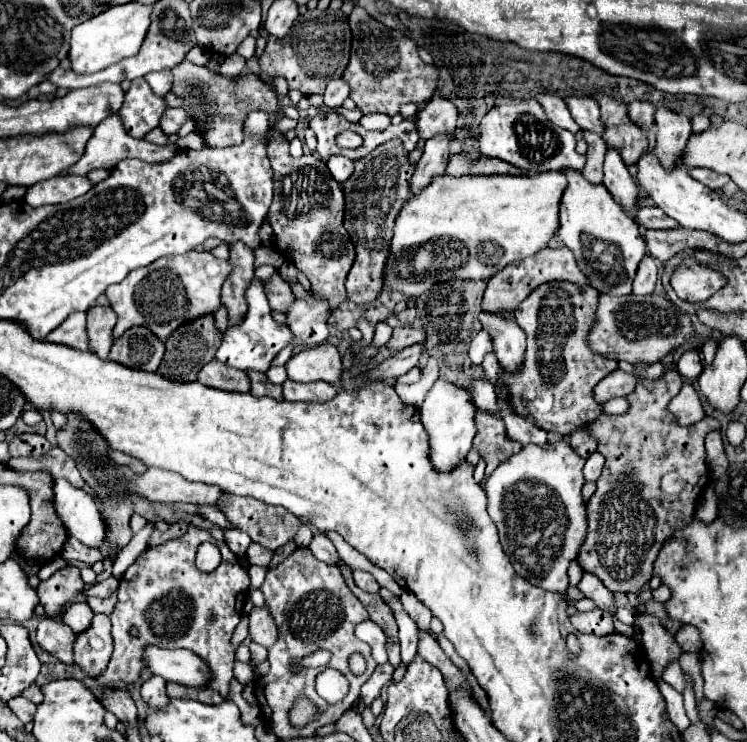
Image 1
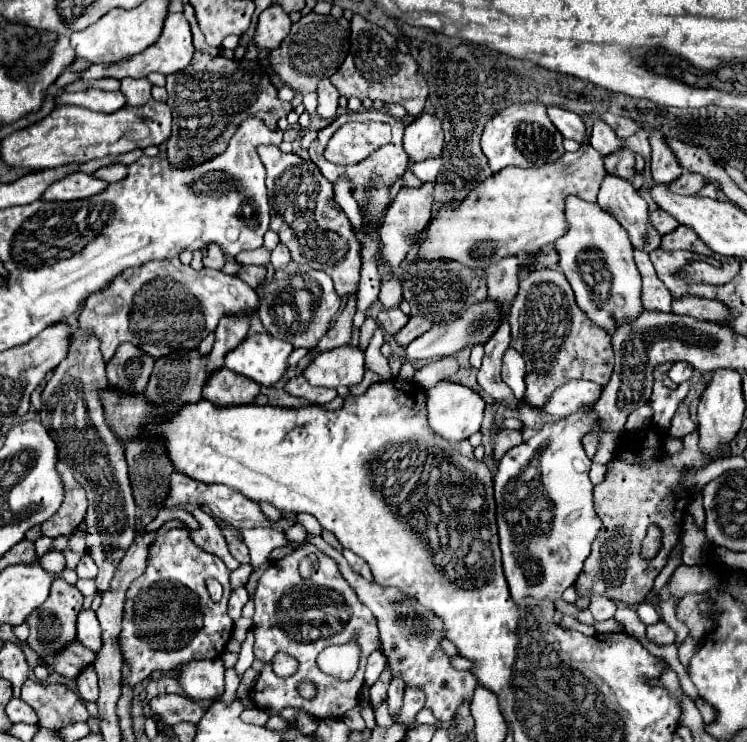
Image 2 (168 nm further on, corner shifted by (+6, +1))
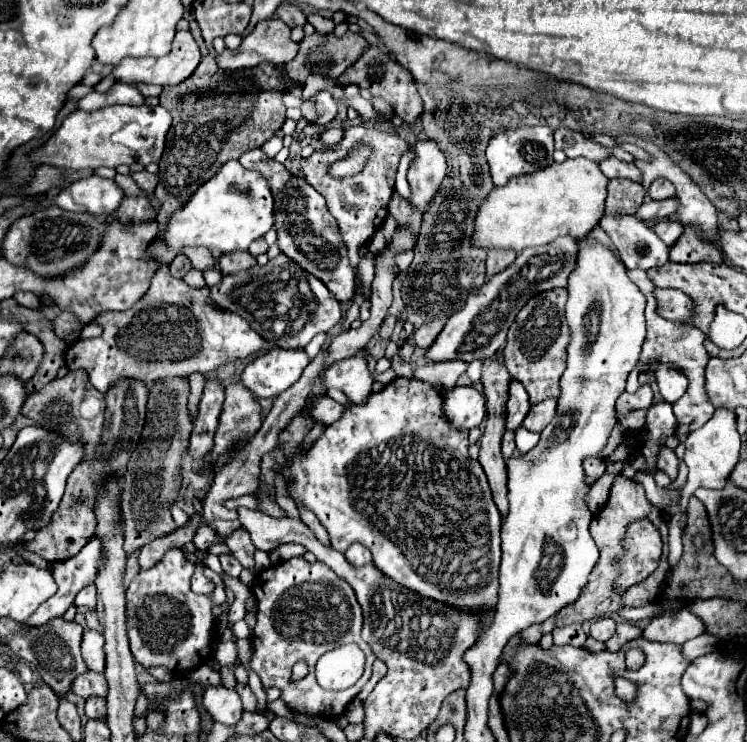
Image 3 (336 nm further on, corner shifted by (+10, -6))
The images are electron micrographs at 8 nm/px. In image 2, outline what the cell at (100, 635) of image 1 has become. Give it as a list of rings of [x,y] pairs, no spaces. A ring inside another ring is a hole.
[[[88,666],[80,672],[80,678],[76,680],[76,684],[78,684],[78,694],[82,700],[86,700],[86,702],[98,700],[98,676],[92,666]]]

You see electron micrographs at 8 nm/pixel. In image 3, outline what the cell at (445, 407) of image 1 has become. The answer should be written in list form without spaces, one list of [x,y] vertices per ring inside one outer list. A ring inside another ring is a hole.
[[[454,387],[444,395],[442,409],[446,419],[462,431],[470,431],[474,427],[480,427],[484,415],[486,415],[486,405],[484,397],[472,389],[472,387]]]

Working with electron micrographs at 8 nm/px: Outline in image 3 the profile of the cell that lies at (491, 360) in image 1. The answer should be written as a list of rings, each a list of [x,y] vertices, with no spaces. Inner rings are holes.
[[[488,253],[488,259],[486,259],[486,279],[494,277],[496,273],[504,271],[508,265],[512,265],[512,261],[516,259],[516,253]]]

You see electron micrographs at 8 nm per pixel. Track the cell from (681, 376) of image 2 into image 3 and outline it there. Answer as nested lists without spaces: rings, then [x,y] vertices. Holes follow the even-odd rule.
[[[658,365],[658,369],[654,371],[656,375],[656,381],[658,381],[658,389],[660,389],[660,395],[668,401],[668,403],[676,403],[686,387],[688,387],[688,379],[684,377],[684,373],[680,371],[678,365]]]

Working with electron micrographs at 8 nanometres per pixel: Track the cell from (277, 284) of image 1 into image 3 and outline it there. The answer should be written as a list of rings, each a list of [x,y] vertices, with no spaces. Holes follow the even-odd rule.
[[[244,251],[244,253],[226,253],[226,255],[222,255],[218,265],[220,265],[220,271],[224,275],[236,275],[240,271],[248,271],[248,269],[256,267],[258,263],[248,251]]]

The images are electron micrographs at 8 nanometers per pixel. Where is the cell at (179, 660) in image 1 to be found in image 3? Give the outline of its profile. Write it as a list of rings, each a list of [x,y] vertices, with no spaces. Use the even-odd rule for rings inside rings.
[[[222,685],[206,687],[202,691],[202,703],[204,703],[204,709],[218,723],[224,723],[224,725],[236,725],[244,711],[238,693],[234,689],[226,689]]]

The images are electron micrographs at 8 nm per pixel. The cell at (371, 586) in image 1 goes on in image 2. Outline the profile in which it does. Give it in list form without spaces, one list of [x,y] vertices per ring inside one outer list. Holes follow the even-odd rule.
[[[342,550],[342,554],[344,554],[344,558],[348,560],[348,564],[352,566],[352,570],[354,570],[354,572],[358,572],[360,576],[364,576],[366,580],[372,580],[370,568],[368,568],[368,564],[366,564],[360,556],[356,556],[356,554],[354,554],[354,552],[350,552],[350,550]]]

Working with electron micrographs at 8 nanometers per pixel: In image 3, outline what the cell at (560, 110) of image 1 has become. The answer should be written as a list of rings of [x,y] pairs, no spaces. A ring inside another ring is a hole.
[[[556,129],[554,141],[556,141],[556,149],[562,149],[568,157],[586,157],[590,161],[600,161],[608,155],[616,155],[624,161],[634,161],[634,157],[628,151],[624,151],[620,147],[606,149],[600,143],[596,143],[596,141],[584,137],[578,131],[572,131],[572,129]]]

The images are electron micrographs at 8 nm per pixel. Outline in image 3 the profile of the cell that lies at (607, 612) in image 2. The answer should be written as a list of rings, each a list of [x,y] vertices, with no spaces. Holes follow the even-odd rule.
[[[600,617],[600,619],[596,619],[594,623],[592,623],[592,627],[590,627],[590,635],[594,637],[594,639],[598,639],[598,641],[606,641],[606,639],[610,639],[612,635],[614,635],[614,631],[616,631],[616,621],[612,619],[612,617]]]

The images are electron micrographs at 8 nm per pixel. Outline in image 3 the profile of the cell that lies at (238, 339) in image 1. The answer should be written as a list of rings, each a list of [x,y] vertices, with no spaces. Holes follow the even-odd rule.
[[[268,349],[244,367],[242,383],[256,397],[276,397],[300,377],[308,361],[310,357],[304,351]]]

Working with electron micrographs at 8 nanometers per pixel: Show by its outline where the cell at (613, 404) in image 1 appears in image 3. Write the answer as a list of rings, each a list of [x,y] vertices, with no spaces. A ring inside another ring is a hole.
[[[666,401],[654,403],[648,409],[648,419],[650,419],[650,423],[654,423],[660,429],[674,429],[676,427],[676,417],[672,413],[672,405]]]

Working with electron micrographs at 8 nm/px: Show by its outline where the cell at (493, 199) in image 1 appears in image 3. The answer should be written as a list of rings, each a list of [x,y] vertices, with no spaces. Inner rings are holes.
[[[566,159],[564,163],[552,163],[542,171],[512,177],[504,187],[494,187],[492,193],[488,193],[486,199],[480,203],[470,245],[474,249],[484,249],[484,251],[500,249],[500,251],[520,253],[528,247],[548,245],[558,237],[580,239],[588,231],[592,231],[592,227],[598,225],[598,219],[604,215],[606,183],[608,179],[604,177],[604,173],[600,173],[598,163],[588,159]]]

